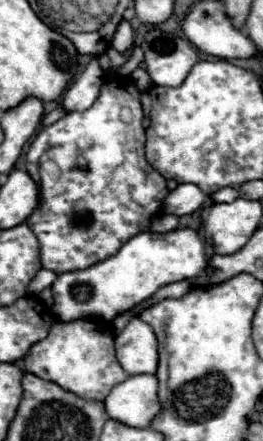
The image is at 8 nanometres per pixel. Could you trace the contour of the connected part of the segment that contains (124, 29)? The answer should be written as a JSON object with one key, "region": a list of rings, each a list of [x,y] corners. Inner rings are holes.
{"region":[[[123,20],[119,26],[117,26],[117,32],[113,36],[113,42],[111,42],[111,48],[115,48],[119,54],[125,54],[125,50],[129,50],[133,46],[133,28],[127,20]]]}

